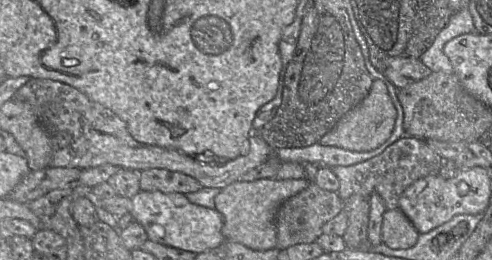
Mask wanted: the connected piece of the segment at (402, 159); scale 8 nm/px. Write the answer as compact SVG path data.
M404 135L388 146L381 154L350 166L331 167L339 180L339 197L344 201L352 195L370 196L376 192L383 199L387 210L398 208L399 197L416 180L438 174L442 157L433 151L425 140Z

